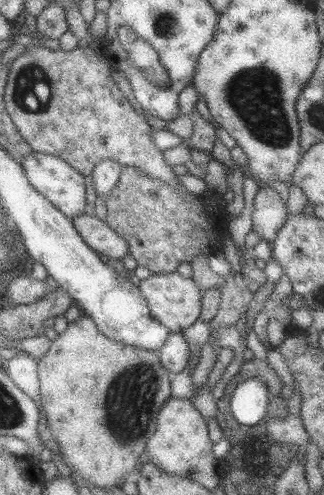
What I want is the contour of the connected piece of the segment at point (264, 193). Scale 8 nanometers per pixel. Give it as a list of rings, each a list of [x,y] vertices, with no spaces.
[[[263,187],[257,189],[252,205],[252,229],[258,233],[259,239],[271,242],[288,217],[289,210],[286,208],[286,204],[283,203],[277,191],[271,187]]]

